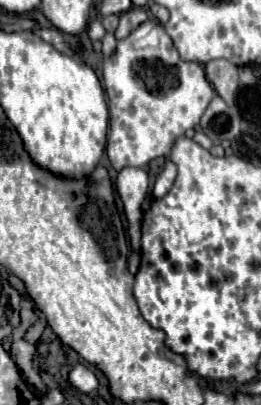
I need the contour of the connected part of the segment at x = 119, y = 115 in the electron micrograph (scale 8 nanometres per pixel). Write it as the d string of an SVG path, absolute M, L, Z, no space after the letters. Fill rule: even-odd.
M156 19L144 21L126 39L118 41L114 57L108 57L104 61L102 79L104 79L104 89L108 95L108 109L110 109L110 129L108 129L106 153L108 153L110 165L116 171L124 167L146 167L148 161L156 157L168 157L168 153L172 151L174 139L182 137L188 129L194 129L198 125L204 109L216 95L214 87L206 79L204 67L194 61L190 63L182 61L172 39L164 31L164 25L156 23Z

